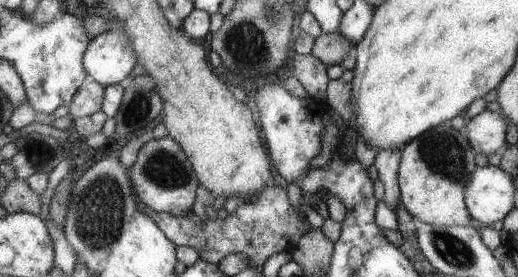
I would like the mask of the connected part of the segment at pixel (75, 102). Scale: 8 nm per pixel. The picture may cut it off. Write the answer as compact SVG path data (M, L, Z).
M86 75L83 84L66 107L69 116L73 119L83 118L95 114L96 111L101 111L102 100L103 87L99 86L89 75Z

